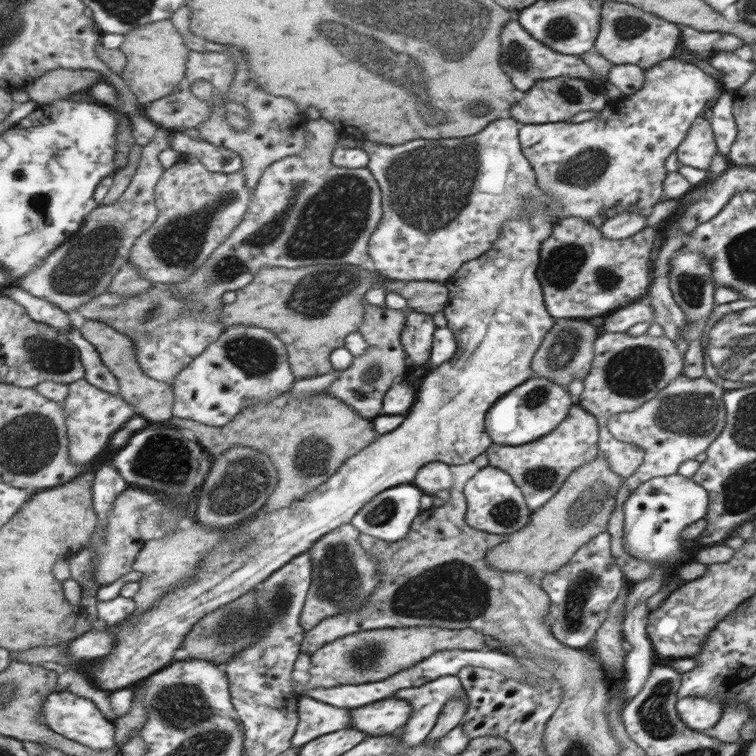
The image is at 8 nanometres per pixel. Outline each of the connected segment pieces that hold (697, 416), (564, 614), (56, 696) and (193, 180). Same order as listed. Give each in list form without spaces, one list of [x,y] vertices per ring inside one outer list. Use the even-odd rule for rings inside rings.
[[[676,377],[657,397],[648,400],[639,409],[618,413],[610,418],[610,431],[617,439],[634,444],[644,451],[643,464],[625,479],[631,491],[651,478],[676,474],[684,460],[695,459],[698,454],[706,452],[726,424],[724,392],[720,385],[706,377]]]
[[[604,532],[583,545],[560,570],[545,574],[538,582],[551,599],[546,616],[547,625],[551,627],[555,637],[566,646],[581,650],[593,646],[594,632],[602,628],[610,614],[612,604],[626,588],[625,574],[616,566],[614,557],[613,552],[610,552],[610,536],[608,532]]]
[[[58,690],[48,696],[45,702],[45,716],[49,726],[59,734],[96,751],[107,751],[118,747],[116,744],[116,724],[109,719],[95,700],[82,698],[74,690]]]
[[[182,154],[179,162],[165,169],[155,186],[155,202],[160,214],[151,227],[148,227],[136,240],[131,252],[132,263],[140,267],[144,278],[153,284],[168,284],[184,282],[192,276],[215,253],[216,248],[225,242],[228,235],[237,227],[242,216],[247,214],[246,206],[253,192],[246,188],[242,172],[224,174],[212,173],[193,154]]]

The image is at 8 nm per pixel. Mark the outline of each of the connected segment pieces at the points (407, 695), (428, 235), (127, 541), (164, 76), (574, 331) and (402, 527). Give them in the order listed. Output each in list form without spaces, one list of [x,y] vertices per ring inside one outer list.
[[[457,675],[441,676],[439,679],[432,680],[432,682],[428,681],[424,686],[419,686],[418,688],[413,686],[412,688],[400,689],[393,692],[391,696],[403,698],[411,703],[411,710],[413,711],[407,724],[388,735],[400,737],[406,747],[416,747],[423,744],[430,736],[435,725],[438,724],[439,717],[442,715],[443,709],[446,708],[448,701],[451,701],[453,698],[468,699],[467,691],[462,688]]]
[[[508,117],[507,119],[492,121],[486,129],[481,130],[478,134],[465,135],[460,138],[412,139],[412,142],[405,142],[400,146],[375,143],[368,139],[363,140],[360,147],[370,154],[370,162],[367,167],[377,179],[379,186],[384,186],[384,222],[379,222],[380,226],[376,227],[376,234],[372,233],[372,246],[367,246],[367,250],[372,250],[372,259],[369,261],[371,269],[382,278],[394,282],[430,281],[444,283],[459,270],[463,263],[469,263],[487,253],[487,250],[492,249],[502,234],[504,222],[515,220],[516,217],[523,217],[527,204],[532,201],[532,198],[545,208],[546,218],[550,222],[556,223],[559,220],[558,216],[562,214],[562,208],[555,206],[555,202],[551,200],[551,195],[538,185],[534,168],[531,166],[530,160],[523,154],[522,143],[519,139],[520,126],[522,123],[518,124],[516,119]]]
[[[129,486],[126,490],[120,492],[120,496],[116,499],[114,508],[110,511],[108,524],[106,529],[106,539],[97,558],[97,570],[95,576],[99,580],[98,584],[107,585],[118,582],[122,576],[132,572],[133,562],[139,550],[144,546],[141,535],[138,533],[137,522],[141,510],[149,504],[163,502],[162,495],[152,493],[151,491],[135,486]]]
[[[171,20],[136,26],[127,32],[124,38],[119,49],[126,55],[128,65],[121,77],[134,92],[139,104],[146,105],[166,97],[184,81],[190,49],[183,38],[183,33]]]
[[[560,319],[560,326],[548,334],[548,342],[540,345],[540,354],[536,354],[536,374],[534,377],[550,378],[566,387],[572,380],[583,380],[591,369],[591,362],[595,357],[594,340],[599,337],[601,329],[586,324],[580,319]]]
[[[413,483],[386,489],[378,494],[374,500],[367,502],[350,524],[355,526],[360,534],[366,534],[384,542],[397,542],[409,534],[408,530],[411,530],[411,525],[418,517],[418,512],[421,512],[420,498],[422,498],[423,493],[423,490],[420,487],[416,488]]]

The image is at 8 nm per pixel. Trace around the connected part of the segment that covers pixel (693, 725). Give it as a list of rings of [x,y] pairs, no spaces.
[[[687,696],[676,702],[676,711],[686,727],[696,731],[712,728],[723,713],[723,705],[701,696]]]

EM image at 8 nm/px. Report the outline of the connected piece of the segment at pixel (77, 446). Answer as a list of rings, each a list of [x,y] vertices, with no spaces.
[[[87,378],[71,384],[71,394],[65,406],[68,413],[71,455],[75,465],[90,464],[100,458],[110,446],[115,434],[120,432],[120,426],[136,414],[135,407],[122,399],[121,395],[112,395],[101,390]]]

